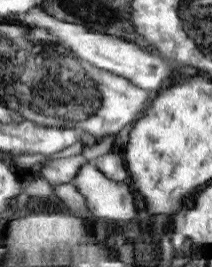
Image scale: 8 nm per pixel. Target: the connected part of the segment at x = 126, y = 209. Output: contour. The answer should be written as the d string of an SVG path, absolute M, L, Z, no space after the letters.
M86 162L72 185L85 198L90 216L132 222L136 219L136 200L129 182L111 180L96 164Z

